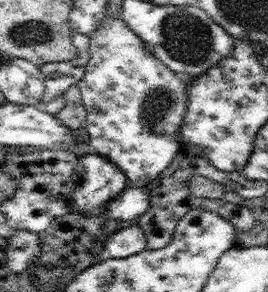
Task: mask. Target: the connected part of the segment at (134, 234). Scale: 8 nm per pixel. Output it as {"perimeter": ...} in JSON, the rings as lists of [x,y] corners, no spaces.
{"perimeter":[[[138,224],[120,228],[104,241],[105,256],[121,259],[147,250],[144,229]]]}

